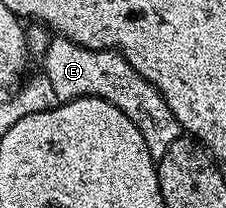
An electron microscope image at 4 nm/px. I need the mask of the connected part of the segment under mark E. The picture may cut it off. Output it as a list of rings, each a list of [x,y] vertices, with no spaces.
[[[57,35],[50,40],[42,61],[42,74],[50,78],[60,102],[93,96],[118,106],[118,110],[122,110],[122,114],[126,114],[126,118],[138,126],[138,134],[142,134],[142,142],[146,142],[146,150],[150,150],[153,160],[160,160],[168,147],[181,136],[178,118],[170,106],[166,106],[160,91],[146,82],[146,78],[142,78],[142,74],[138,74],[138,70],[134,70],[134,66],[130,66],[130,62],[126,62],[126,58],[119,52],[107,48],[87,48]]]

